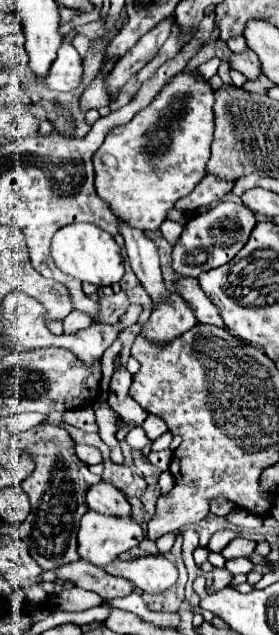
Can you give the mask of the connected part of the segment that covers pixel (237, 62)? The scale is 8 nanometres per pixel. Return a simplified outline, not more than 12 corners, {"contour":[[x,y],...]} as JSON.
{"contour":[[254,52],[232,54],[230,66],[258,80],[262,64]]}

